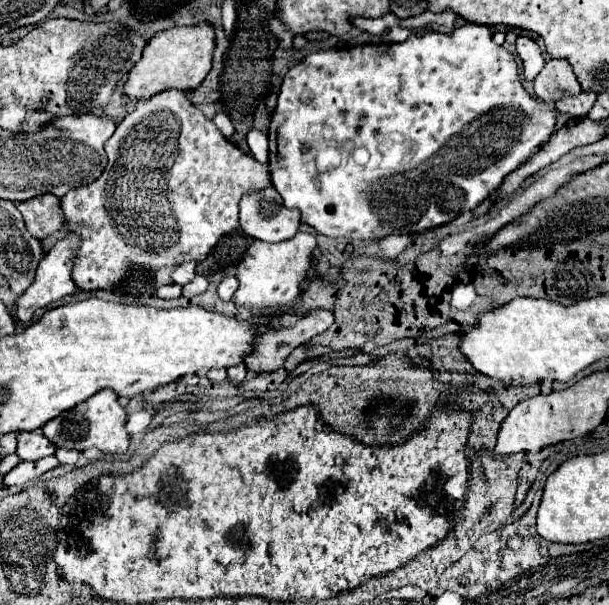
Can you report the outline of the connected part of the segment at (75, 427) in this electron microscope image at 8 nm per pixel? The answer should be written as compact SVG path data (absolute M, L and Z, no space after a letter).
M99 390L87 402L59 414L43 426L43 434L59 448L97 448L107 454L123 454L129 448L129 434L125 430L125 408L117 402L117 394L113 390Z

